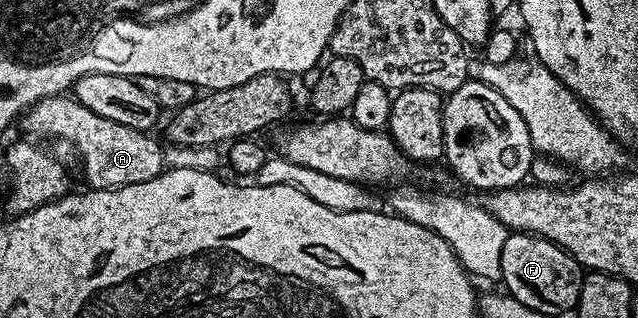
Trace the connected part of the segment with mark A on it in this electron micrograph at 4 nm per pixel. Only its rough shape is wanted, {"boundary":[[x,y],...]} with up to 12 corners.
{"boundary":[[67,94],[20,117],[28,137],[75,145],[92,190],[163,173],[154,135]]}

